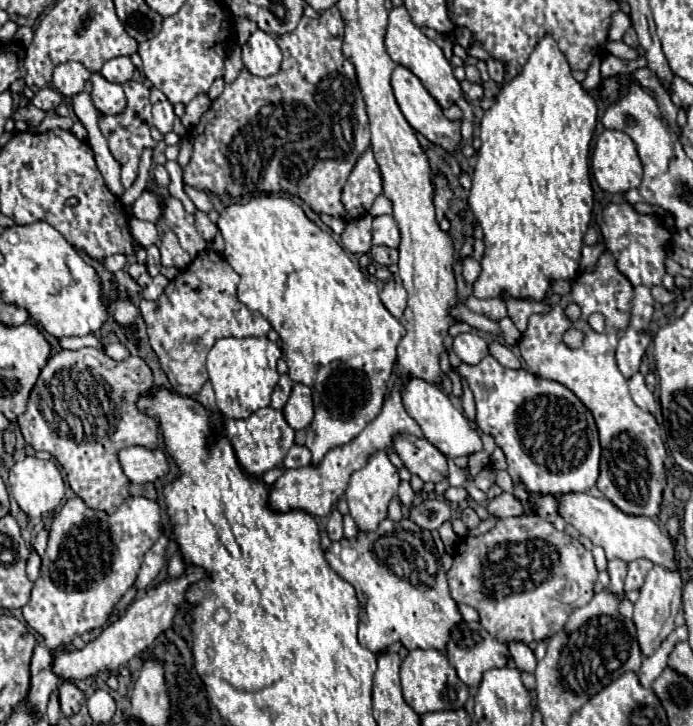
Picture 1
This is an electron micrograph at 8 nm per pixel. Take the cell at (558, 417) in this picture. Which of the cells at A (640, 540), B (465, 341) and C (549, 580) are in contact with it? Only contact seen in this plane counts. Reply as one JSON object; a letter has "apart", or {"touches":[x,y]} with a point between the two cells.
{"A":{"touches":[572,492]},"B":{"touches":[477,363]},"C":"apart"}

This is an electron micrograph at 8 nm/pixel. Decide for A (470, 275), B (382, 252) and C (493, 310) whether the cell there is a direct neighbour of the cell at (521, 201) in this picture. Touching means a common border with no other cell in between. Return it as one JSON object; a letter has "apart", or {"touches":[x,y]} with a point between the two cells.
{"A":{"touches":[480,273]},"B":"apart","C":{"touches":[487,297]}}

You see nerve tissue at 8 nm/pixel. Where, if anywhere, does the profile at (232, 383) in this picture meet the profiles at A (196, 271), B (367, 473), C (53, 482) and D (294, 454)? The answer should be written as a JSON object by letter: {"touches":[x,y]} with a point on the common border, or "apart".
{"A":{"touches":[225,337]},"B":"apart","C":"apart","D":"apart"}

